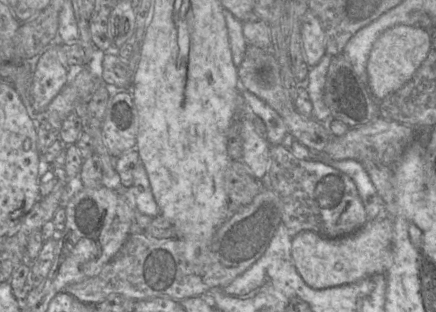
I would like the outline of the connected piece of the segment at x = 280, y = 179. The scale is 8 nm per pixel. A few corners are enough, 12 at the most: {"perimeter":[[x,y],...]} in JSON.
{"perimeter":[[271,145],[266,181],[292,238],[354,233],[356,185],[322,160]]}

